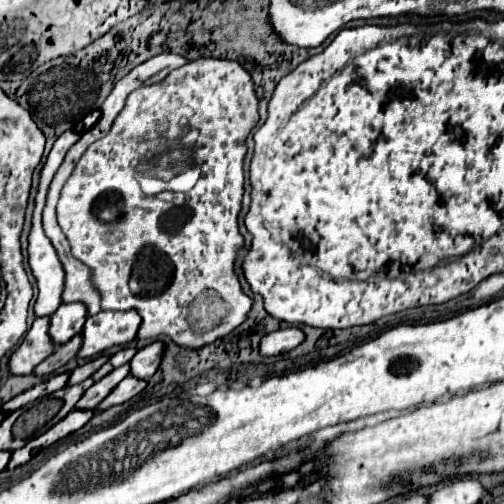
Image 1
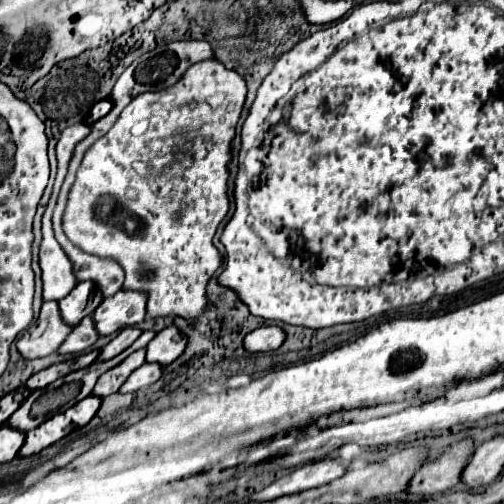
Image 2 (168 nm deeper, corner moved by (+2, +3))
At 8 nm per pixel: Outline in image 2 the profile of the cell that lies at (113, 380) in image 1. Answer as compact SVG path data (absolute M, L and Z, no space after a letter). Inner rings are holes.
M140 349L140 351L134 351L132 355L128 355L120 365L116 365L114 369L106 371L94 385L94 391L92 395L94 397L108 397L112 393L116 393L120 389L120 385L128 379L128 375L138 369L140 365L144 365L144 355L146 355L146 349Z

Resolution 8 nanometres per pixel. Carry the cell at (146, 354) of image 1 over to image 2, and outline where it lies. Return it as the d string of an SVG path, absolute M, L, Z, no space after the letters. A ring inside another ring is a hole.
M166 327L148 343L146 347L146 363L158 363L166 367L174 359L182 355L186 347L186 337L176 327Z

